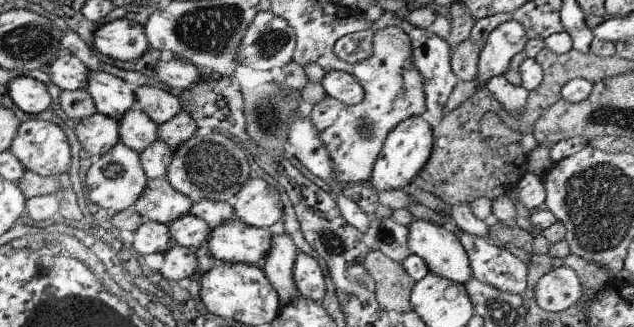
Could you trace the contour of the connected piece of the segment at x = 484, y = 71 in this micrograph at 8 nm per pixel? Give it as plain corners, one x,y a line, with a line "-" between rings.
510,19
508,22
498,25
481,45
476,78
479,81
487,81
493,76
503,75
507,71
513,56
523,51
527,40
525,28
519,22

